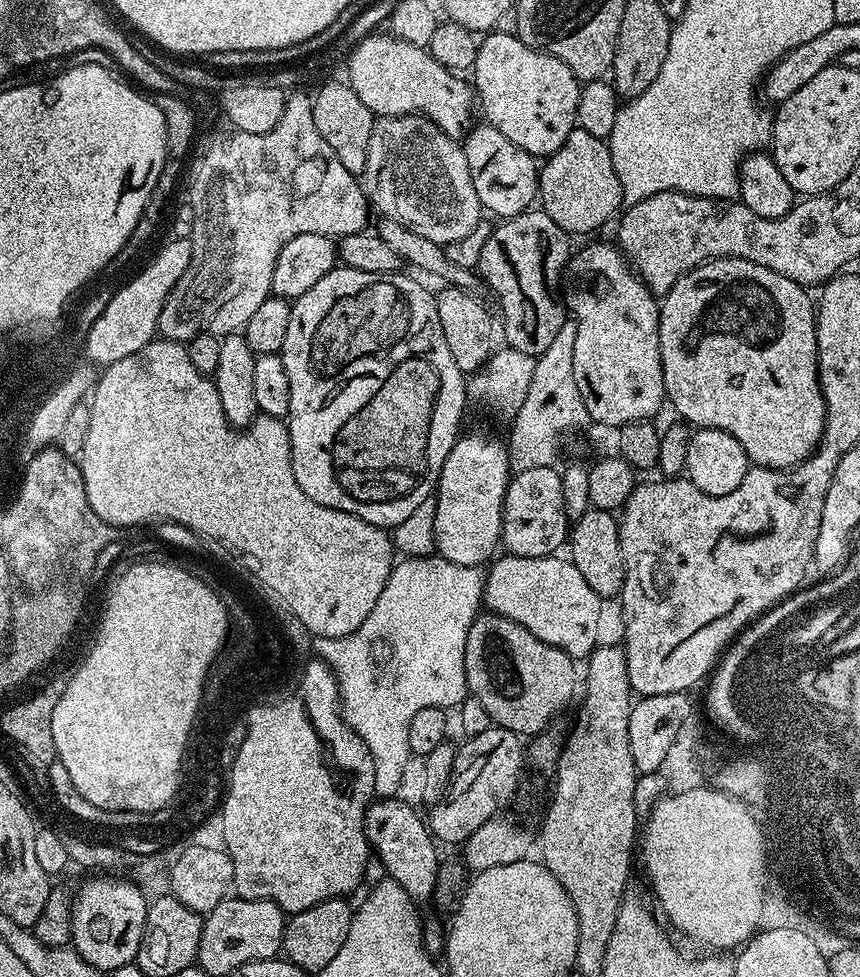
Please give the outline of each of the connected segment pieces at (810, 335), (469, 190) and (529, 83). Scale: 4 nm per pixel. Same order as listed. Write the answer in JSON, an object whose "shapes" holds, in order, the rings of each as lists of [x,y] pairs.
{"shapes":[[[[725,256],[719,260],[709,260],[706,264],[700,264],[694,270],[687,272],[682,278],[678,278],[678,282],[674,282],[672,289],[659,301],[660,321],[658,322],[658,346],[660,347],[664,395],[667,403],[670,405],[670,408],[672,404],[673,410],[681,416],[677,417],[689,425],[695,426],[696,428],[717,428],[718,430],[726,430],[726,434],[734,434],[734,438],[738,438],[738,442],[742,442],[742,450],[746,450],[749,461],[757,468],[793,468],[796,464],[801,464],[802,461],[808,459],[808,457],[815,452],[824,433],[824,395],[820,389],[820,363],[816,357],[816,309],[814,307],[813,297],[811,300],[811,298],[808,297],[808,292],[809,289],[805,287],[805,285],[794,282],[774,270],[766,270],[766,266],[758,266],[754,262],[746,262],[737,256]]],[[[381,116],[373,123],[370,146],[366,146],[366,166],[362,173],[362,187],[369,205],[381,213],[381,217],[430,238],[430,242],[447,246],[466,238],[482,223],[482,209],[478,190],[470,178],[470,162],[466,162],[463,147],[448,136],[434,122],[424,116]]],[[[495,30],[487,33],[479,41],[470,80],[479,111],[484,111],[483,119],[533,158],[547,158],[557,152],[577,127],[581,81],[566,62],[526,46],[515,35]]]]}

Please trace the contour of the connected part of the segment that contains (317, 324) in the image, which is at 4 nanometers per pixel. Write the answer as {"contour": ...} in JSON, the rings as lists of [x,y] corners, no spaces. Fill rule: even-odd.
{"contour":[[[343,266],[333,268],[330,274],[326,274],[326,278],[318,278],[318,282],[314,282],[306,294],[291,301],[290,327],[286,329],[282,353],[286,378],[290,378],[290,410],[286,423],[292,443],[292,469],[294,478],[298,478],[298,486],[302,486],[302,490],[310,494],[314,502],[342,510],[346,514],[354,514],[385,530],[395,529],[396,525],[406,522],[406,518],[410,518],[410,514],[414,514],[414,510],[418,510],[418,506],[422,506],[422,502],[433,495],[442,466],[461,435],[464,396],[466,400],[466,376],[458,370],[458,366],[454,366],[454,358],[450,358],[446,337],[442,335],[442,322],[438,322],[435,295],[402,273],[397,270],[390,274],[370,274]]]}

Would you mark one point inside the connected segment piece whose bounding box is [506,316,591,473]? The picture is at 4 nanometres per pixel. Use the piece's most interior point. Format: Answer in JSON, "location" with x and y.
{"location":[553,404]}

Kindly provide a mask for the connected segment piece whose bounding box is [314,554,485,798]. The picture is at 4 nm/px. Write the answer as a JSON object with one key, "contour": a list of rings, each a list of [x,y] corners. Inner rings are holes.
{"contour":[[[439,554],[401,559],[393,565],[386,586],[382,586],[382,594],[378,594],[378,602],[374,602],[374,610],[370,610],[366,622],[362,622],[362,626],[358,626],[358,630],[354,630],[342,638],[315,637],[315,655],[323,660],[328,669],[336,675],[336,685],[340,691],[340,714],[354,730],[354,734],[358,734],[358,738],[362,738],[362,742],[366,742],[366,750],[370,750],[370,758],[374,762],[374,790],[377,797],[395,797],[399,793],[396,791],[404,784],[404,771],[408,768],[408,760],[413,759],[410,750],[410,721],[413,720],[414,714],[418,714],[418,710],[423,708],[455,709],[464,701],[464,697],[469,695],[468,683],[466,682],[466,666],[464,665],[466,638],[472,621],[476,619],[482,608],[484,577],[485,573],[478,566],[461,566],[456,562],[450,562],[449,559],[442,559]]]}

